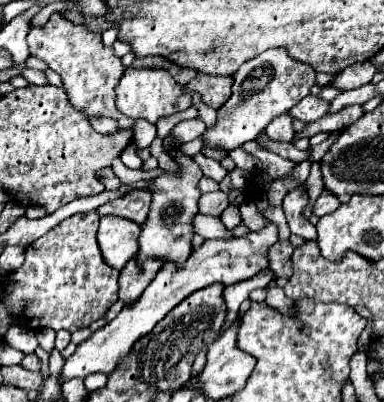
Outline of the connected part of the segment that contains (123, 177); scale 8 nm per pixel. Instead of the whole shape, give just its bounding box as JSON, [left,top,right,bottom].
[112,157,165,184]

